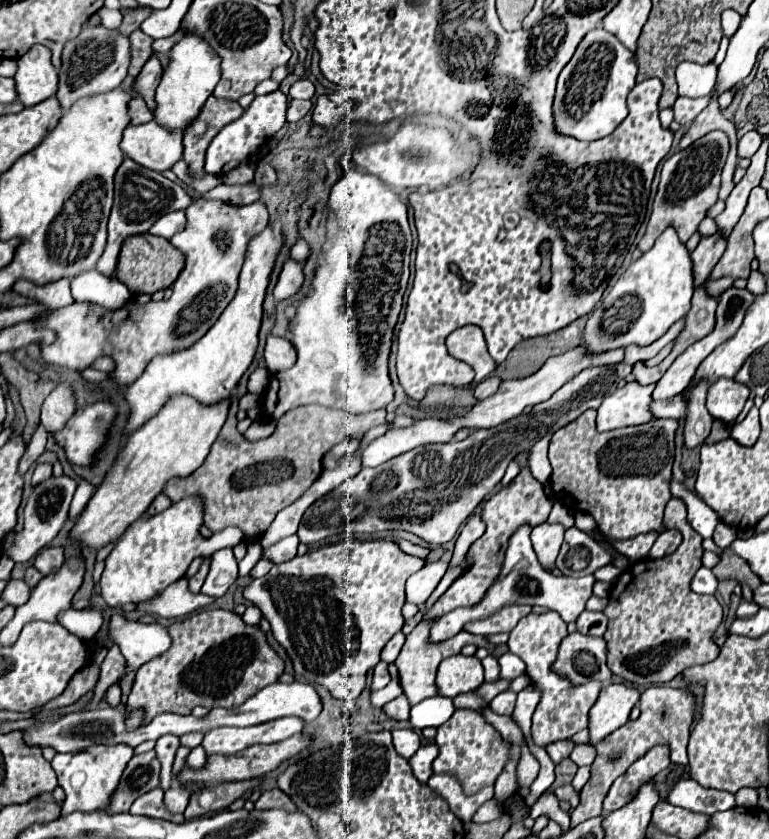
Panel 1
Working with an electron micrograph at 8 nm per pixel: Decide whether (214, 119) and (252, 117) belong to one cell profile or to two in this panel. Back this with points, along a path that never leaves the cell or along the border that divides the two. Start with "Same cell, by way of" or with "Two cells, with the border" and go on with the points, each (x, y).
Two cells, with the border (206, 158), (206, 147), (209, 147), (214, 135), (217, 135), (218, 131), (221, 131), (227, 124), (240, 118), (243, 115), (244, 109)

